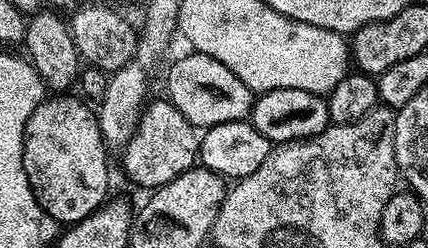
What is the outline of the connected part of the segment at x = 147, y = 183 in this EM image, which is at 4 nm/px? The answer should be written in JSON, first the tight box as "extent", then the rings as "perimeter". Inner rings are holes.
{"extent":[122,100,200,191],"perimeter":[[[149,100],[143,107],[136,130],[122,149],[124,173],[134,184],[147,191],[155,191],[197,164],[200,138],[197,126],[190,124],[186,115],[182,115],[182,111],[178,111],[171,101]]]}

